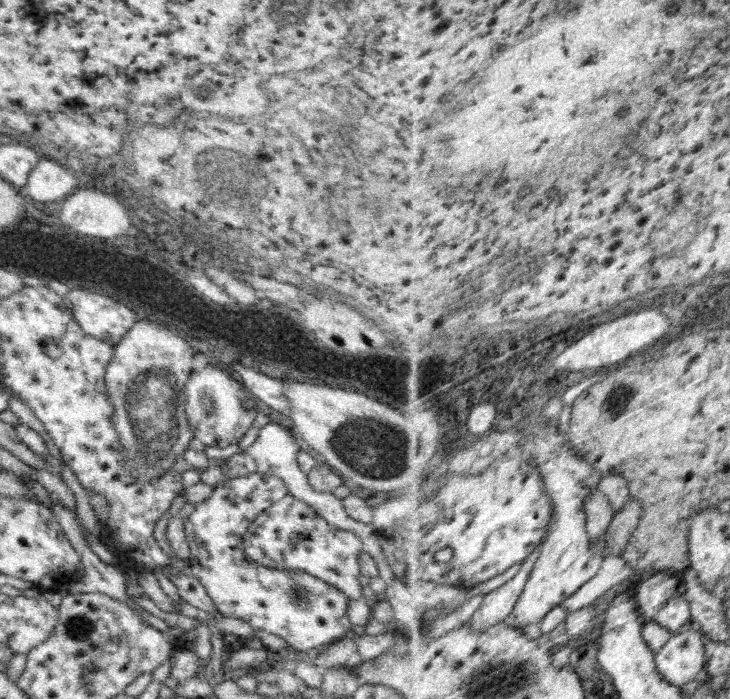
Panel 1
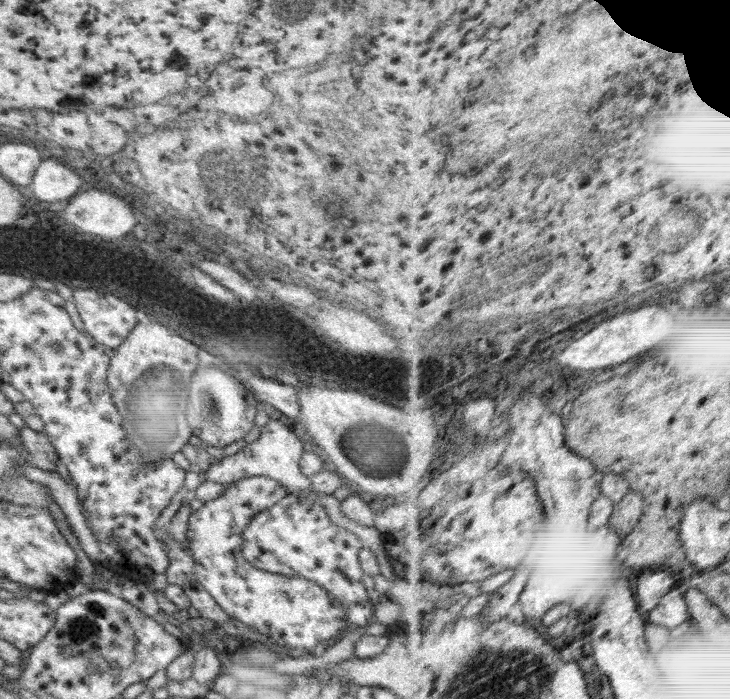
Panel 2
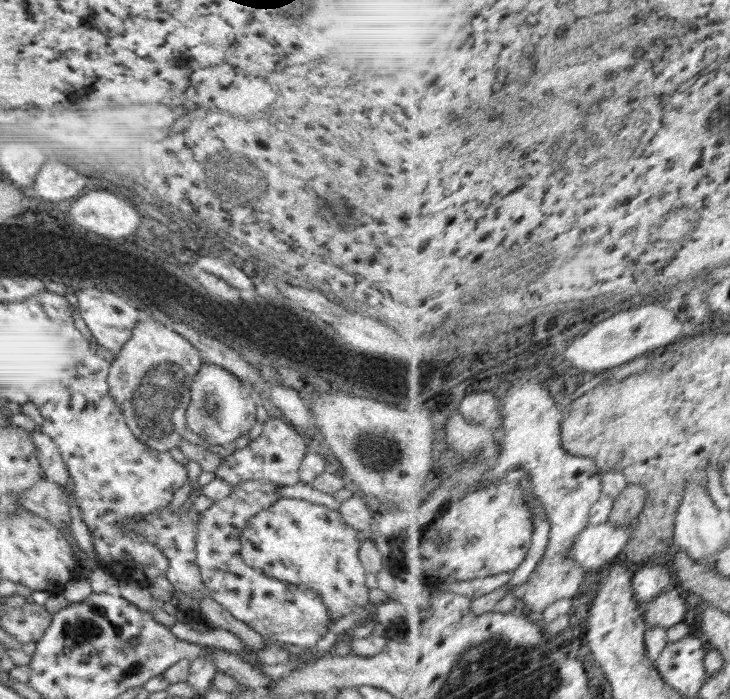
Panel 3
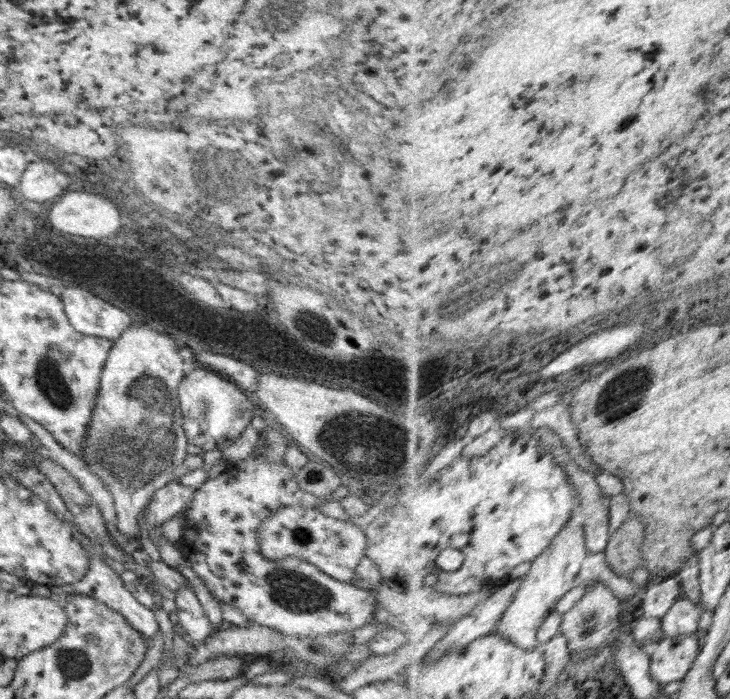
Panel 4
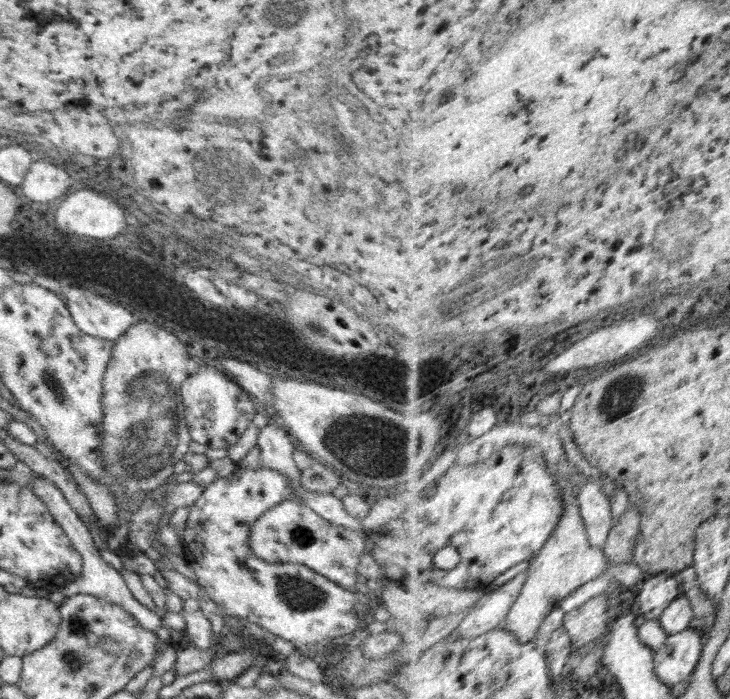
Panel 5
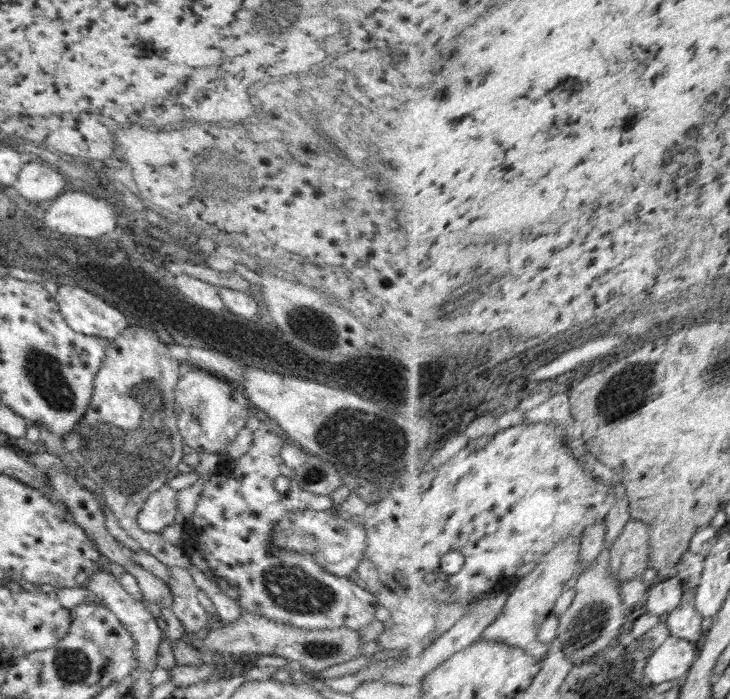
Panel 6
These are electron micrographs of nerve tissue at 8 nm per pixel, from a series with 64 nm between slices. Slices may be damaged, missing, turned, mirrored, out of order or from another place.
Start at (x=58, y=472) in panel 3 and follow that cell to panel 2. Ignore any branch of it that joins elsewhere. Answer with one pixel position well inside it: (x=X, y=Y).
(x=42, y=454)

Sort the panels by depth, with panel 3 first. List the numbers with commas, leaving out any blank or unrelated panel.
3, 2, 1, 5, 4, 6

